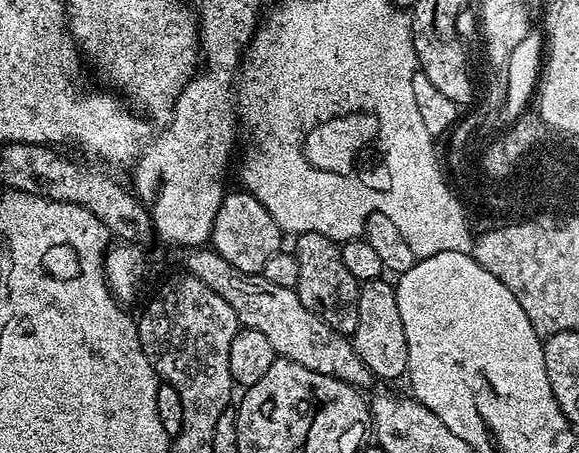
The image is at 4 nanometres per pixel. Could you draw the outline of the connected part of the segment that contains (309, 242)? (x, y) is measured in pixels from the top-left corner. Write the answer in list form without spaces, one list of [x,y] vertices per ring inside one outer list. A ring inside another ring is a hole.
[[[311,231],[297,236],[293,242],[292,254],[300,265],[300,281],[296,290],[304,309],[316,313],[316,317],[320,317],[320,321],[324,321],[324,325],[336,329],[336,333],[347,337],[353,336],[356,329],[356,317],[358,316],[358,289],[360,284],[356,277],[352,277],[352,273],[348,273],[348,269],[344,269],[339,244],[335,243],[333,239],[324,237],[324,233],[312,233]]]

